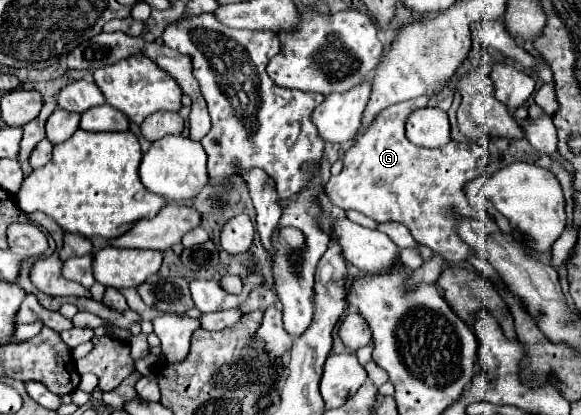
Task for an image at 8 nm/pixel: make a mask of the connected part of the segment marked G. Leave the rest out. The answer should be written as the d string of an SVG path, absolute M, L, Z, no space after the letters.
M409 99L387 107L371 127L359 135L343 157L343 171L327 181L327 197L341 209L355 209L379 223L403 223L417 243L433 249L449 263L461 263L471 257L471 249L455 235L451 211L473 215L465 197L465 183L483 174L489 152L477 143L449 141L445 147L429 149L413 145L405 139L403 119L417 107L425 107L429 99Z

